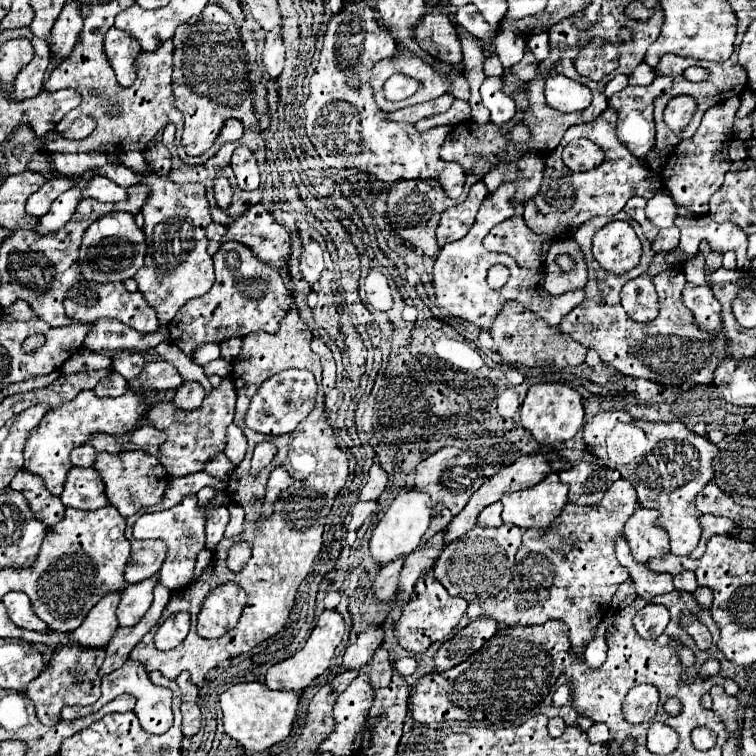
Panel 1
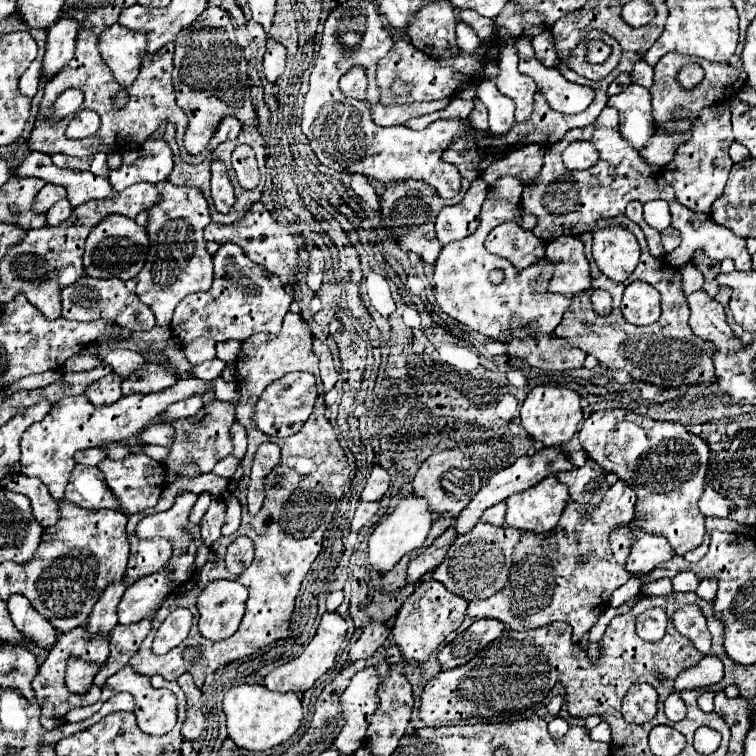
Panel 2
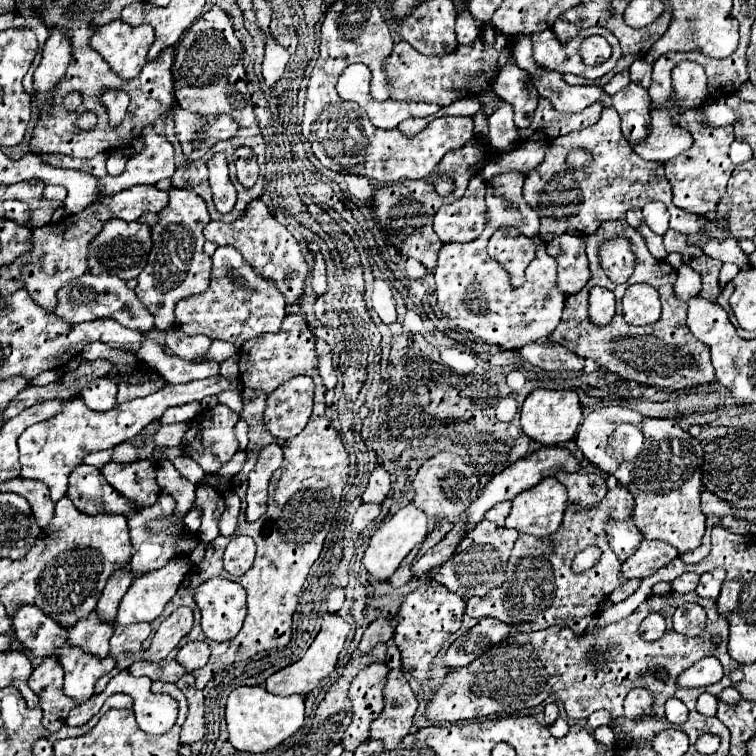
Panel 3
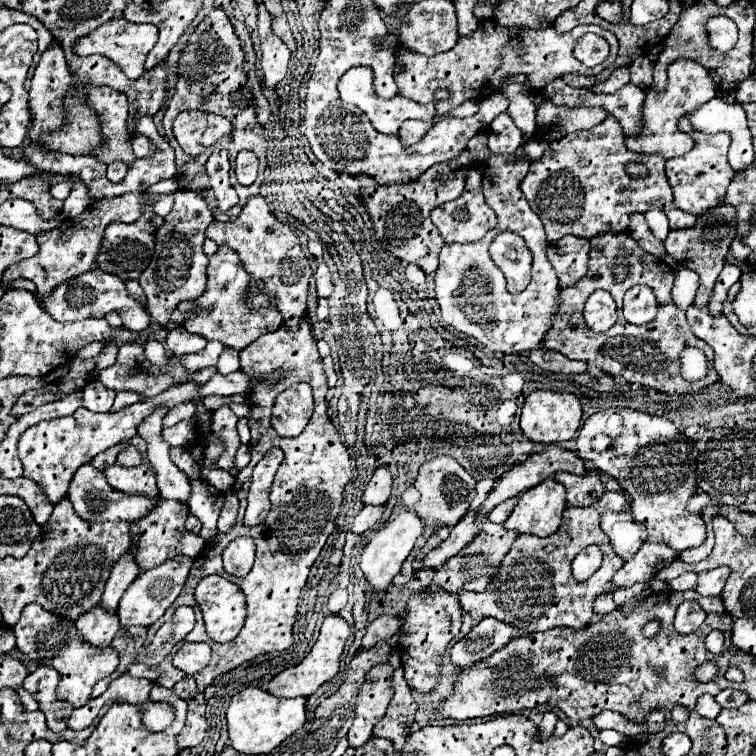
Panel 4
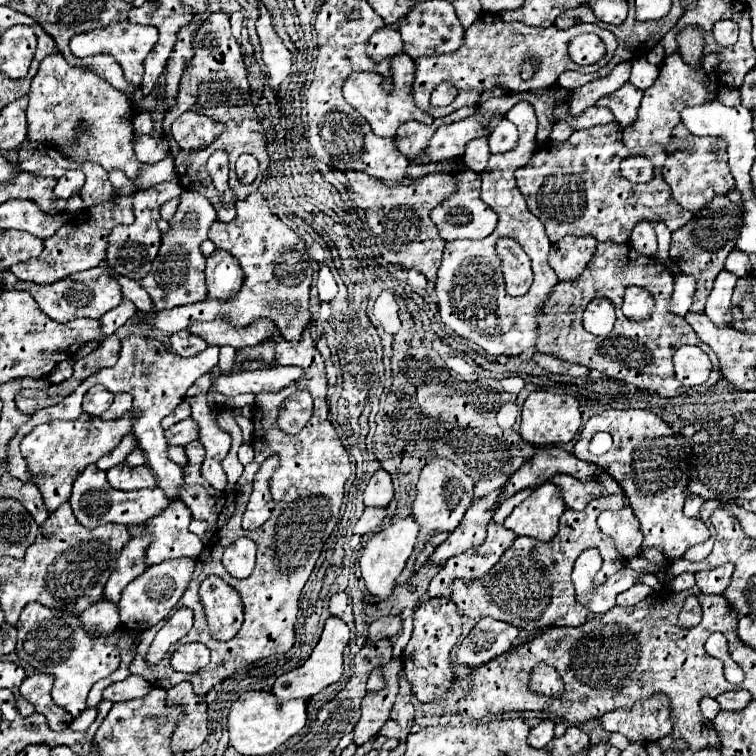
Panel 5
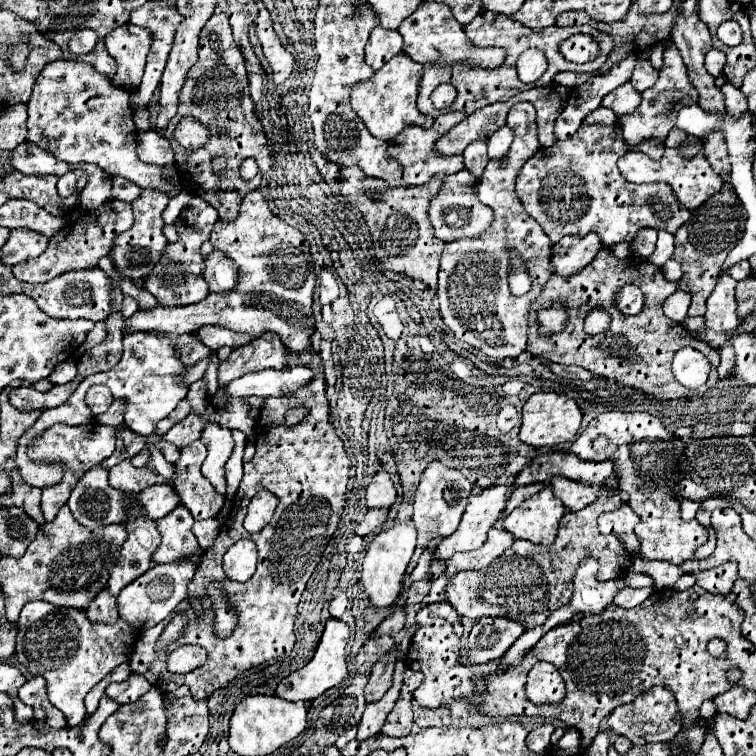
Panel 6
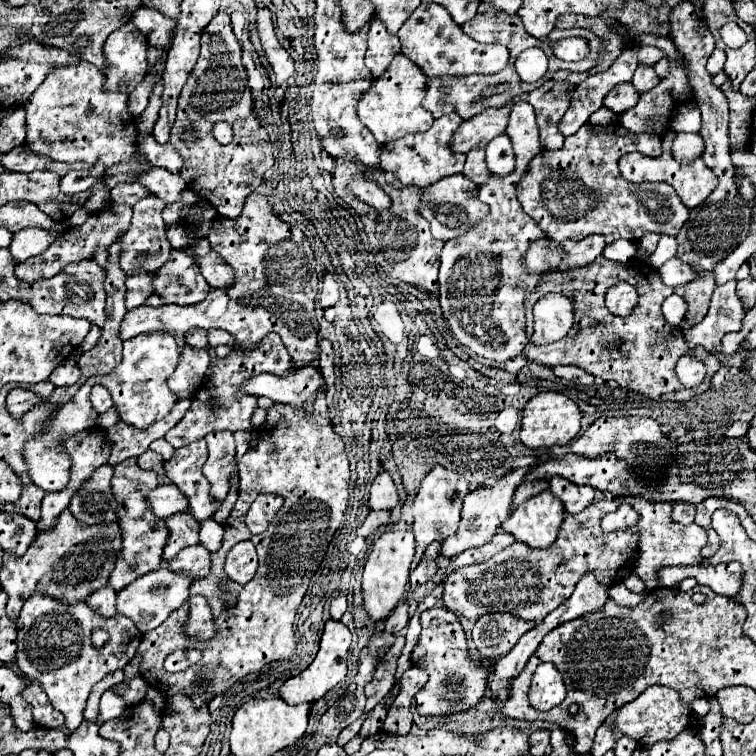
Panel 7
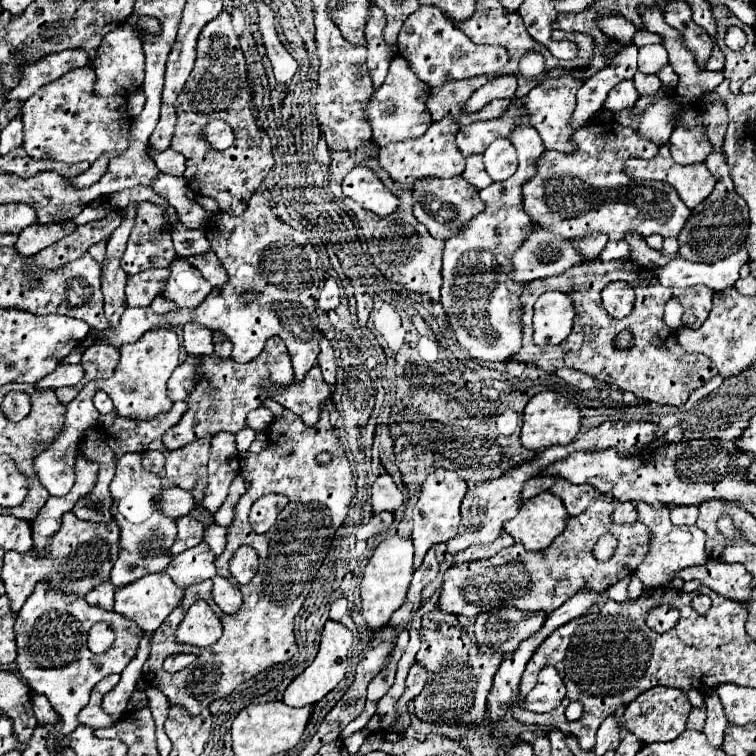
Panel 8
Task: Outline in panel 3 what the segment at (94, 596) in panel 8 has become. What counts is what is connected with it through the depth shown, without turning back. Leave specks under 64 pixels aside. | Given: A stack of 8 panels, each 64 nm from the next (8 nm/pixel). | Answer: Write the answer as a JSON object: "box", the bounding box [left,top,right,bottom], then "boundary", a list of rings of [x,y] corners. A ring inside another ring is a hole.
{"box":[68,612,114,658],"boundary":[[[90,612],[88,618],[78,620],[68,634],[68,642],[88,650],[100,658],[108,656],[108,642],[114,634],[114,624],[102,622],[96,612]]]}

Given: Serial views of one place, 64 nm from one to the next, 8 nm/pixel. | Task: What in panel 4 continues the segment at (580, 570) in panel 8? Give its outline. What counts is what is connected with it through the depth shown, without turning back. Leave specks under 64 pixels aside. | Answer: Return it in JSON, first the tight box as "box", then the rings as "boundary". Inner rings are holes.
{"box":[458,492,630,634],"boundary":[[[606,492],[592,506],[586,506],[586,508],[568,506],[562,514],[562,524],[560,524],[556,534],[542,538],[542,540],[538,536],[518,536],[512,544],[512,550],[504,556],[500,570],[506,570],[506,566],[534,566],[528,570],[528,598],[526,596],[522,598],[520,584],[510,584],[510,574],[508,574],[508,578],[502,578],[502,576],[506,576],[506,572],[500,572],[498,574],[500,578],[492,580],[490,586],[482,594],[460,590],[458,600],[460,600],[462,610],[468,612],[472,618],[492,616],[496,620],[502,620],[502,622],[514,626],[514,628],[524,630],[526,634],[544,632],[544,630],[558,628],[558,626],[568,626],[574,630],[588,626],[592,616],[594,616],[594,610],[592,610],[594,598],[610,586],[612,576],[624,564],[624,560],[614,554],[608,536],[600,530],[600,514],[606,510],[622,512],[628,508],[630,508],[630,498],[624,492]],[[590,544],[600,546],[600,550],[604,554],[604,562],[602,562],[600,570],[588,582],[578,584],[572,578],[570,564],[576,558],[576,554],[580,552],[580,548],[586,548]]]}

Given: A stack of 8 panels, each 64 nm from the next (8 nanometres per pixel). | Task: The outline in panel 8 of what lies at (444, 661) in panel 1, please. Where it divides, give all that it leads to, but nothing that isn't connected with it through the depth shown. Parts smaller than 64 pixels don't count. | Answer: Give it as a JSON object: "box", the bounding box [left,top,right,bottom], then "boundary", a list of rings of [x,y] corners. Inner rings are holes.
{"box":[474,606,546,654],"boundary":[[[514,606],[488,610],[476,618],[474,636],[480,646],[512,654],[522,640],[530,638],[544,626],[546,614],[524,614]]]}

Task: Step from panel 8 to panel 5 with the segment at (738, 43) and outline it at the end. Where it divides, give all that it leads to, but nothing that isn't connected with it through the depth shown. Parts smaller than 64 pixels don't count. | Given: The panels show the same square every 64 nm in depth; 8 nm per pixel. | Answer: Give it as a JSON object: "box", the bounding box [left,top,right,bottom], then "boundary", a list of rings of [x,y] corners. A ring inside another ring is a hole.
{"box":[714,20,738,46],"boundary":[[[720,20],[714,26],[714,38],[720,46],[734,46],[738,42],[738,26],[732,20]]]}

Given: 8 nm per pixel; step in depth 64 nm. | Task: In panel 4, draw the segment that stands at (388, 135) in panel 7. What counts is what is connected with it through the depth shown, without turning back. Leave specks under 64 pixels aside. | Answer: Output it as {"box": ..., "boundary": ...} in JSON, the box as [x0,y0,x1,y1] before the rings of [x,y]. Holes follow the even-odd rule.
{"box":[340,66,436,134],"boundary":[[[358,66],[358,68],[352,68],[348,70],[348,74],[344,74],[344,78],[340,78],[340,98],[348,104],[354,104],[358,106],[372,122],[372,126],[382,132],[382,134],[396,134],[398,132],[398,126],[408,120],[408,118],[416,118],[416,120],[424,120],[424,122],[430,122],[434,116],[436,116],[436,110],[432,104],[428,106],[420,106],[418,102],[412,102],[408,98],[402,98],[402,96],[394,96],[390,100],[382,100],[376,96],[374,92],[374,86],[372,86],[372,80],[374,80],[374,72],[372,68],[366,68],[366,66]]]}

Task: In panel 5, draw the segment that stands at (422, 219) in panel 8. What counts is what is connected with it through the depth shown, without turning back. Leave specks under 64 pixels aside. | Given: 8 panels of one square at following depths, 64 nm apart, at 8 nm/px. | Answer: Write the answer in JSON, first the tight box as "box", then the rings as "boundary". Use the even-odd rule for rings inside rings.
{"box":[430,168,498,242],"boundary":[[[466,168],[456,172],[456,192],[450,194],[450,198],[446,198],[440,206],[436,206],[430,212],[430,218],[436,224],[440,238],[446,242],[458,238],[470,238],[470,240],[486,238],[488,234],[492,234],[498,222],[496,212],[480,200],[480,174]]]}

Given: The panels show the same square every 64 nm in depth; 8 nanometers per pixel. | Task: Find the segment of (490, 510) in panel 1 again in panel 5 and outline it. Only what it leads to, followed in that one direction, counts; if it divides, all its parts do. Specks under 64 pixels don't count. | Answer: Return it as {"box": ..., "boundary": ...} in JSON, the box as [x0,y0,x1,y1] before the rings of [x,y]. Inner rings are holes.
{"box":[494,488,534,524],"boundary":[[[524,488],[524,490],[520,490],[520,492],[516,492],[516,494],[512,494],[510,498],[506,498],[498,508],[496,508],[496,514],[494,514],[494,522],[496,524],[502,524],[510,514],[512,514],[512,510],[522,502],[522,500],[526,500],[530,494],[534,492],[534,488]]]}

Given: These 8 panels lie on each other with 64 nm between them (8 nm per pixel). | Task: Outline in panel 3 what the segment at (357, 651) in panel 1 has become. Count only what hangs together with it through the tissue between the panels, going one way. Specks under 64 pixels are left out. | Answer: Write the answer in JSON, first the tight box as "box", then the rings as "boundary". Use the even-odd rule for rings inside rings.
{"box":[358,618,394,654],"boundary":[[[378,618],[378,620],[374,620],[374,622],[364,630],[362,640],[360,640],[360,646],[358,646],[358,652],[360,652],[360,654],[366,654],[366,652],[372,650],[378,642],[388,642],[392,636],[394,636],[392,620]]]}

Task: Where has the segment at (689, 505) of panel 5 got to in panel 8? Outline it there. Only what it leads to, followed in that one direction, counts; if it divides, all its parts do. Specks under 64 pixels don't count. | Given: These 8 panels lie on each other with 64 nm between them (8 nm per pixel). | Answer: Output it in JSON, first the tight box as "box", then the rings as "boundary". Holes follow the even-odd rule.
{"box":[670,506,698,526],"boundary":[[[676,506],[670,510],[670,518],[674,526],[692,526],[696,524],[698,518],[698,508],[696,506]]]}

